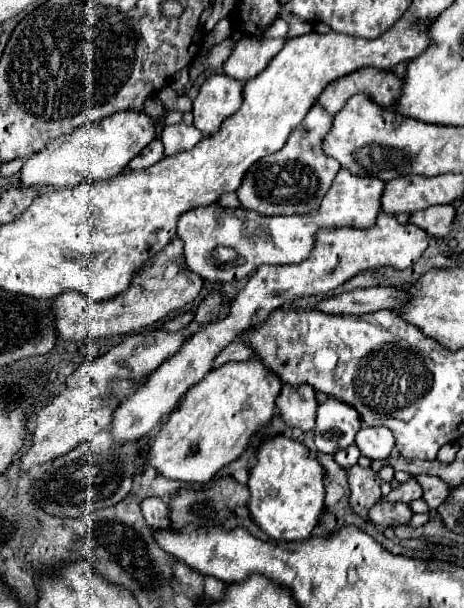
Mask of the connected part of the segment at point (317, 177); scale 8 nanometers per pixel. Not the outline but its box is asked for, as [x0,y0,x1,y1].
[236,106,340,216]

